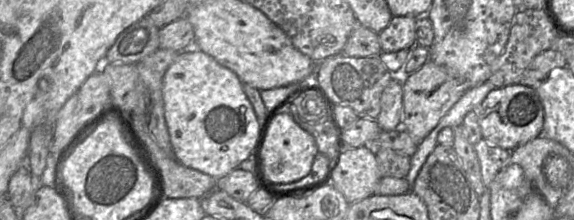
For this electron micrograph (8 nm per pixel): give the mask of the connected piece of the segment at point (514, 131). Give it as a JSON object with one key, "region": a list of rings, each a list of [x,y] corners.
{"region":[[[521,84],[507,85],[490,91],[477,108],[477,117],[482,138],[508,151],[538,137],[544,123],[543,106],[535,89]]]}

